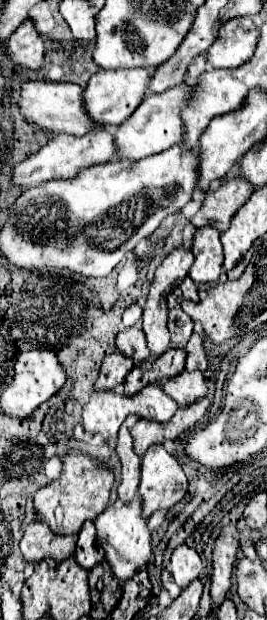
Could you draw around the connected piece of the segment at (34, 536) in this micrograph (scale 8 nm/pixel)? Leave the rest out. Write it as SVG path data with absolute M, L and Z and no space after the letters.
M35 521L27 527L19 545L21 545L21 553L25 561L35 565L43 559L53 559L57 563L69 559L73 555L75 541L77 537L53 535L49 527L45 527L41 521Z

